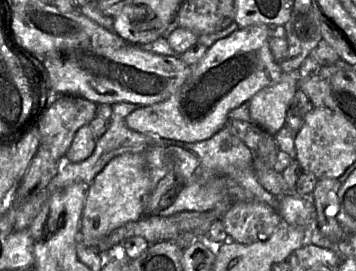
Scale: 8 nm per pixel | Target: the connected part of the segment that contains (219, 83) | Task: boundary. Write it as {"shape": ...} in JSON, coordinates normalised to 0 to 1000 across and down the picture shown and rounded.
{"shape":[[[708,92],[674,103],[643,133],[607,151],[573,210],[539,244],[539,266],[517,310],[472,365],[396,391],[357,432],[360,465],[388,487],[511,524],[551,524],[590,509],[629,476],[646,413],[694,380],[736,328],[787,303],[803,273],[770,218],[756,170],[756,118],[767,96]]]}

